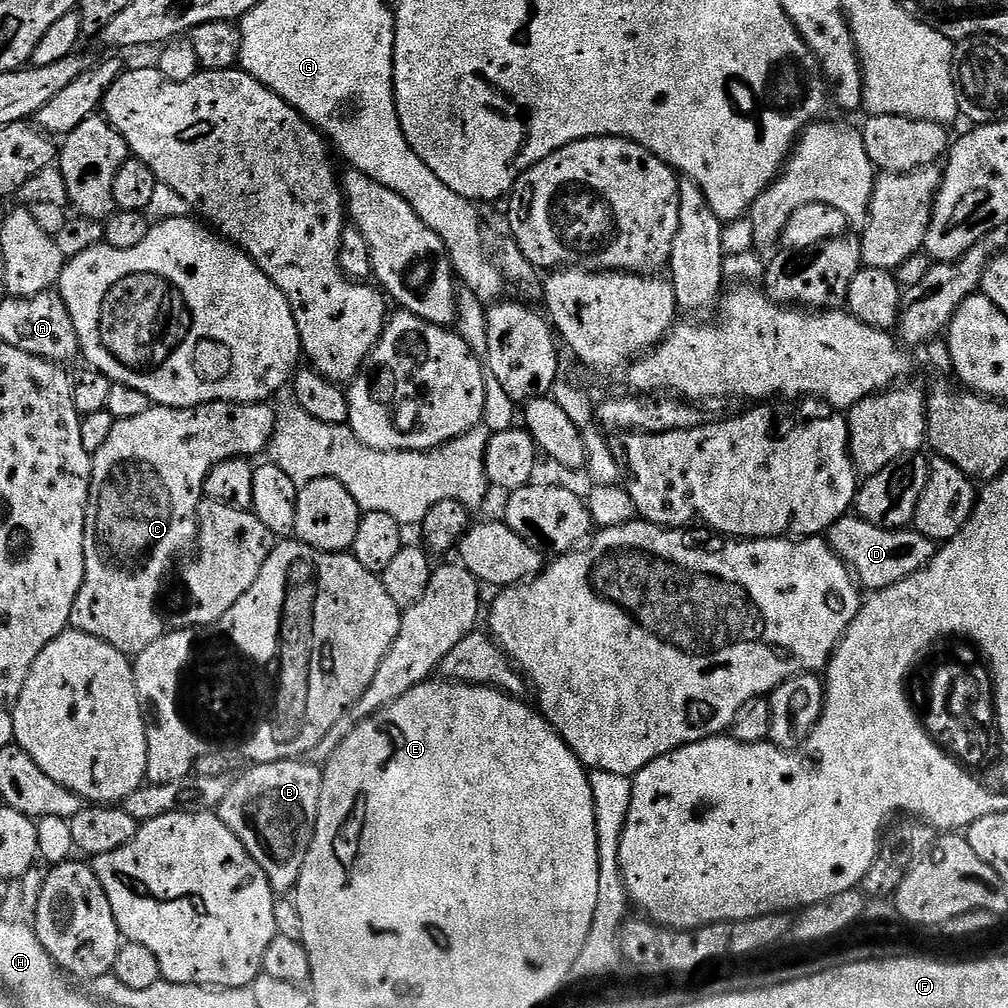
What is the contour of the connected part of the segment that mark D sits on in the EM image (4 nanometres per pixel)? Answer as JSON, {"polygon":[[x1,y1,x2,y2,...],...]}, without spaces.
{"polygon":[[852,514,834,522,826,533,826,539,854,573,859,587,869,593,880,592,910,578,910,574,925,568,938,551,937,541,926,538,920,532,879,528]]}

